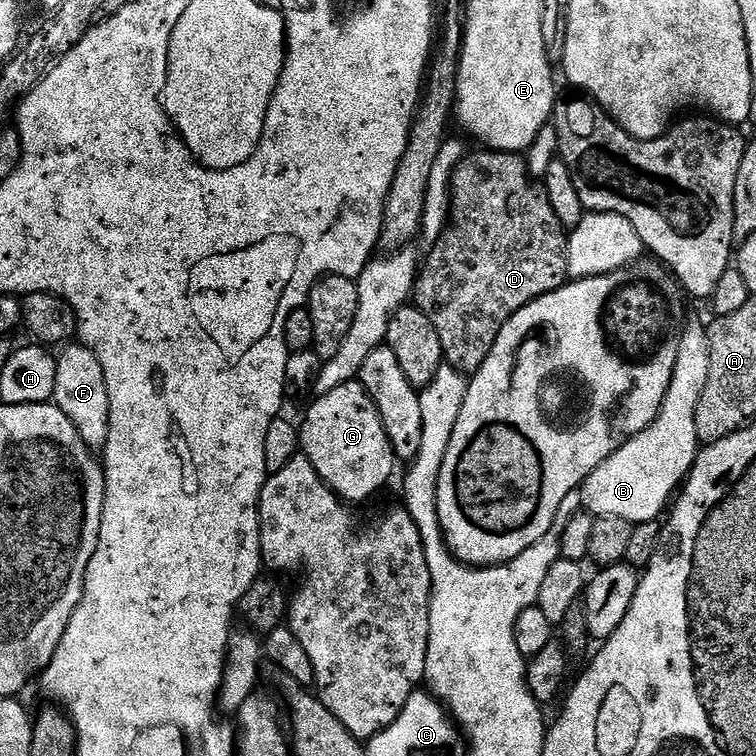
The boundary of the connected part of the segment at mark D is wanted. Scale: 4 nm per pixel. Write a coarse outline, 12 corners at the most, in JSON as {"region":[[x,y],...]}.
{"region":[[519,152],[452,172],[414,304],[471,378],[569,283],[569,233]]}

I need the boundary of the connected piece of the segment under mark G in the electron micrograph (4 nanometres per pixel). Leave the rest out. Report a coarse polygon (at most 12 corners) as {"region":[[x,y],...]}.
{"region":[[359,379],[316,396],[302,455],[341,500],[398,467]]}

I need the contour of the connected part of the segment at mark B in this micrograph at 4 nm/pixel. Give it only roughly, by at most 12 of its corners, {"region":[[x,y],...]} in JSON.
{"region":[[705,321],[680,334],[658,418],[583,482],[592,516],[661,519],[696,461]]}

